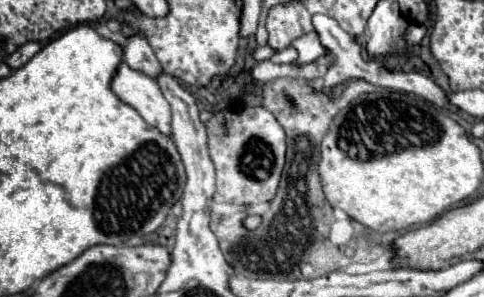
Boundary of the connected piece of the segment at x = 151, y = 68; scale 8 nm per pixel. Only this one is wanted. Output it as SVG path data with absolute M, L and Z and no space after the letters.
M134 33L134 35L130 35L130 37L126 39L126 43L122 45L122 53L124 53L124 61L126 61L132 69L142 71L142 73L146 73L148 77L154 77L154 75L158 75L158 71L162 71L156 55L154 55L154 51L152 51L152 47L150 47L148 41L146 41L142 35L138 35L138 33Z

